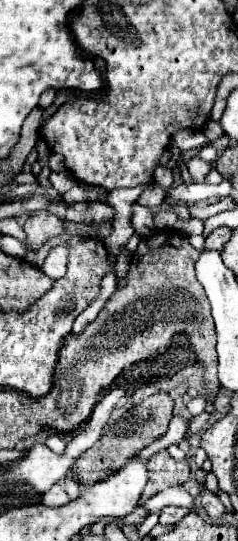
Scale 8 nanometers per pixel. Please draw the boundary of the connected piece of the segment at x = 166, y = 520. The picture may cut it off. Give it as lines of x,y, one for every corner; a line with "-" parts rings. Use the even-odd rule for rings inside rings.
166,506
160,510
160,524
176,524
180,518
184,518
190,512
190,508
176,508
176,506

